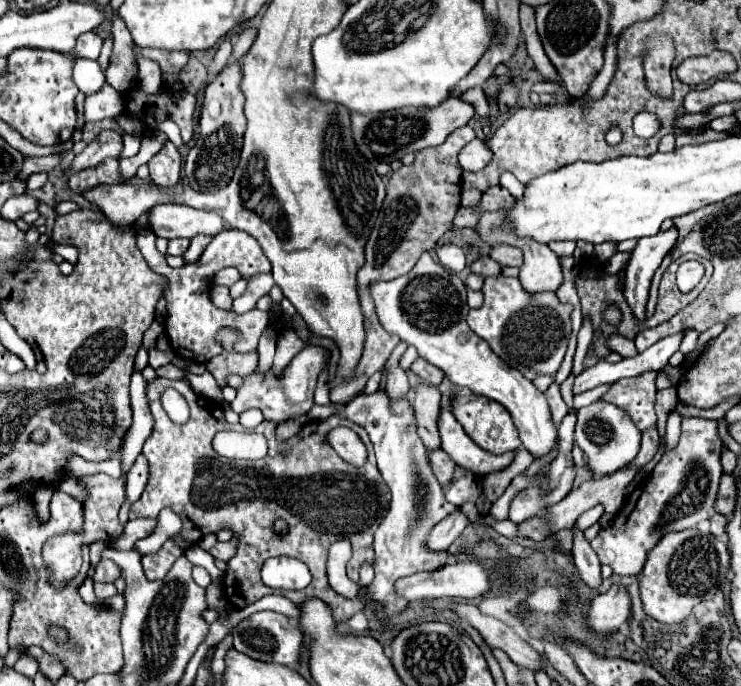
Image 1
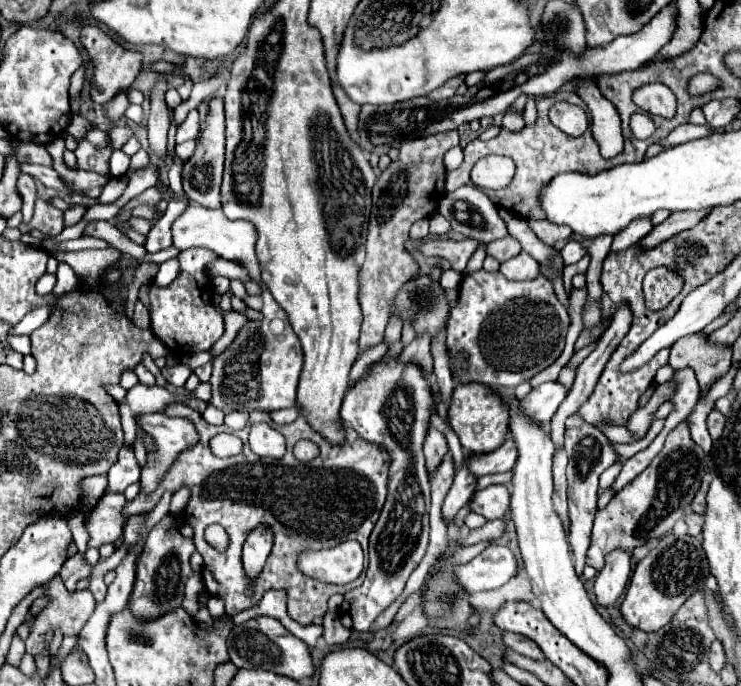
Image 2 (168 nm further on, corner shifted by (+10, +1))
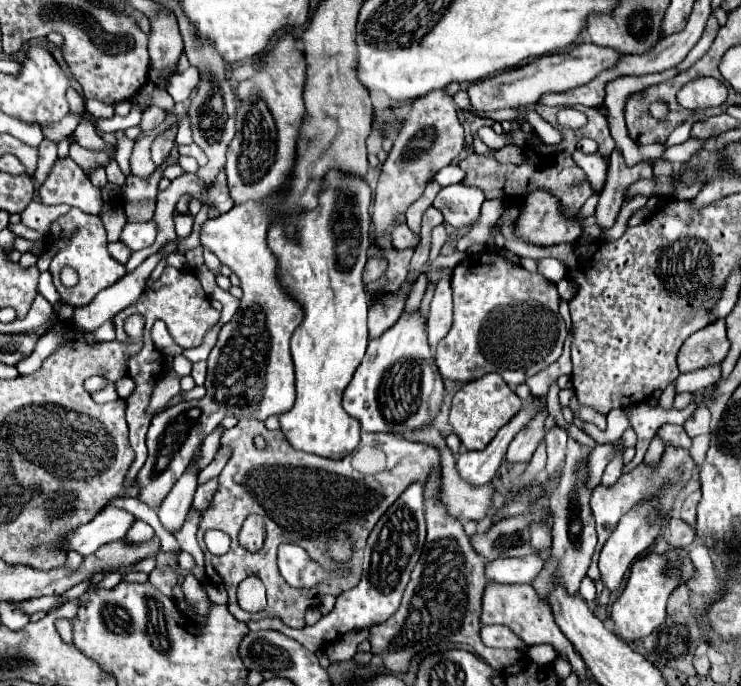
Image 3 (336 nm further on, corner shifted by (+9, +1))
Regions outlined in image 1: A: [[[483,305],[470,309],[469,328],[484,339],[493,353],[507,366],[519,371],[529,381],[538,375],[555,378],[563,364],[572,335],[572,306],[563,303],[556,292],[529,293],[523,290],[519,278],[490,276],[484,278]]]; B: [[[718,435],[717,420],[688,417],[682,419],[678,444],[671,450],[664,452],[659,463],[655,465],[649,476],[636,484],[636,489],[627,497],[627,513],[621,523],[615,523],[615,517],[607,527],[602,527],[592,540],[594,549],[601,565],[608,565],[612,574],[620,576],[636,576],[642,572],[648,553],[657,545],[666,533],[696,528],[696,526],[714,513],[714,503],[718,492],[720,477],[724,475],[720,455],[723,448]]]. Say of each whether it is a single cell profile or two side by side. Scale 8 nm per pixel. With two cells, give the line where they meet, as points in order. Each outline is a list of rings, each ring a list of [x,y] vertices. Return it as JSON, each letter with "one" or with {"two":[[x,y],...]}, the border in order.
{"A":"one","B":"one"}

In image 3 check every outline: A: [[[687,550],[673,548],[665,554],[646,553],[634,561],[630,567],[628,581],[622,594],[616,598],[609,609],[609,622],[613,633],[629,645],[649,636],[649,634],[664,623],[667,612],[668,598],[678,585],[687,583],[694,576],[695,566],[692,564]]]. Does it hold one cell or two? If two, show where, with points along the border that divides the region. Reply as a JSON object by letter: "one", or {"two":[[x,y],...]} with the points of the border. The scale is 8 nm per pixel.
{"A":"one"}

